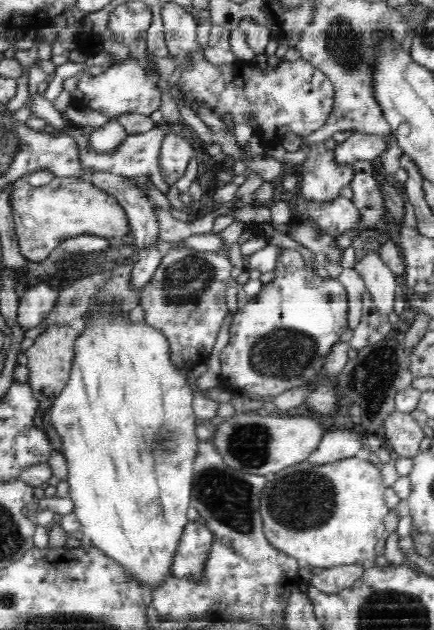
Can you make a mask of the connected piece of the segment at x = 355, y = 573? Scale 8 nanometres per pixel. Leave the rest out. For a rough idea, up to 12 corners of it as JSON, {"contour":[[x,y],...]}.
{"contour":[[362,565],[323,568],[308,582],[323,593],[348,588],[360,578]]}

